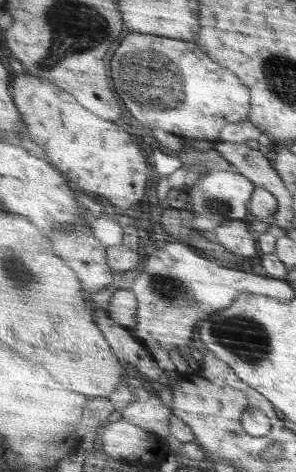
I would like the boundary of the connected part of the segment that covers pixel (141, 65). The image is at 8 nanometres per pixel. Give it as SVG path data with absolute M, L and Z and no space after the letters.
M135 32L123 42L123 46L119 46L117 56L112 59L112 75L115 76L115 84L119 86L116 92L123 96L133 116L137 116L143 125L175 134L181 141L198 139L217 143L229 124L250 120L253 108L251 90L235 72L209 58L195 41Z

